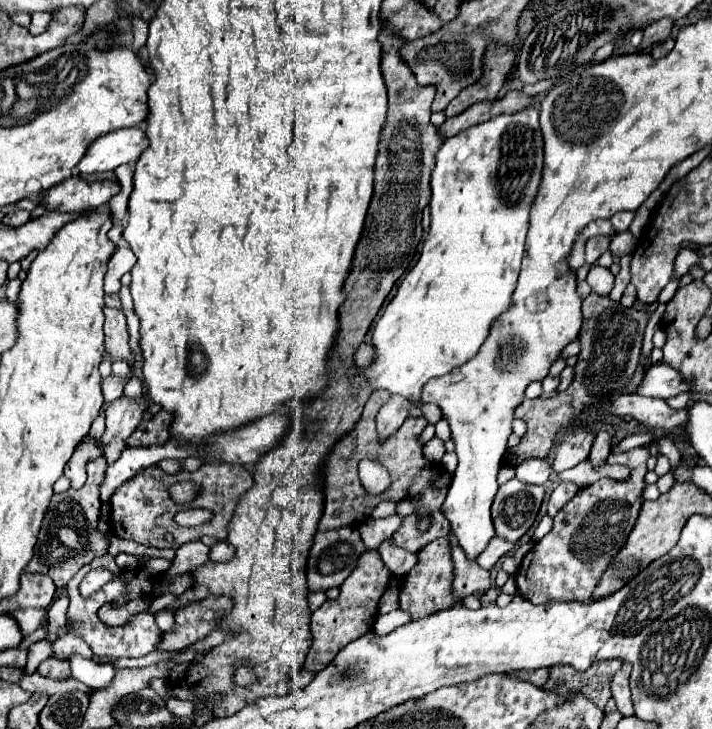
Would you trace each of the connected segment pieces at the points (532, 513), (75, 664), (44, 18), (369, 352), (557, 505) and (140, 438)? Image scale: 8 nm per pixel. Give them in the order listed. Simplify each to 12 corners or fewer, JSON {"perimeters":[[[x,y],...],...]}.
{"perimeters":[[[500,485],[496,535],[516,543],[540,511],[544,485]],[[70,657],[74,679],[94,687],[110,685],[114,667]],[[34,13],[30,33],[38,35],[46,29],[50,13]],[[362,343],[356,349],[354,365],[360,369],[374,361],[374,347]],[[560,483],[548,501],[554,517],[578,491],[580,485]],[[160,411],[126,439],[128,447],[166,443],[172,419]]]}

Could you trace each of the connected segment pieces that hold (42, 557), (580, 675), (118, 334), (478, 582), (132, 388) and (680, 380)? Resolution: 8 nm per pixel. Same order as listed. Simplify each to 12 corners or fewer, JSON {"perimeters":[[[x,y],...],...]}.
{"perimeters":[[[100,455],[80,491],[50,499],[28,573],[66,587],[108,549],[96,531]],[[606,659],[576,671],[550,667],[546,691],[580,691],[606,707],[610,681],[622,659]],[[104,309],[106,351],[112,359],[134,363],[126,317]],[[450,533],[454,559],[454,595],[464,599],[490,589],[490,573],[458,549]],[[132,377],[124,389],[126,397],[140,397],[144,393],[142,381]],[[652,365],[638,395],[668,399],[690,393],[678,369]]]}

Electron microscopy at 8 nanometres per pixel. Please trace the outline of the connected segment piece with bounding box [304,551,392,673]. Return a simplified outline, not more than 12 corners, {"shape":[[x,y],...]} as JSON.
{"shape":[[358,557],[336,601],[312,613],[304,669],[324,669],[374,627],[392,575]]}

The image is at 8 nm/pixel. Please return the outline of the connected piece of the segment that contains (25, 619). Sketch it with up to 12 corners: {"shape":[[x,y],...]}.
{"shape":[[14,609],[22,637],[28,637],[40,627],[44,609]]}

